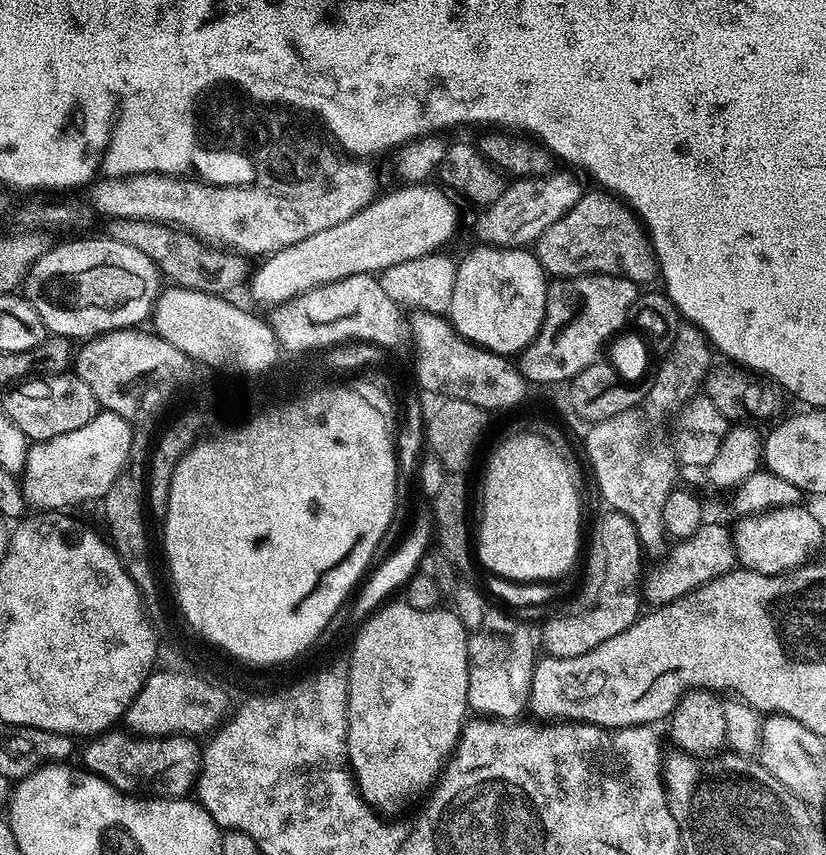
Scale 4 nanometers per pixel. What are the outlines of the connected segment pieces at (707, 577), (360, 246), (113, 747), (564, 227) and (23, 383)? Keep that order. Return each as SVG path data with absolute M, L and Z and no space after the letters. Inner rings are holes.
M705 522L690 538L677 540L671 546L673 548L669 547L659 557L661 560L649 572L647 569L643 577L642 596L647 603L649 600L649 605L669 604L679 596L685 596L687 592L700 588L706 582L733 571L738 564L736 547L732 545L731 531L727 527L724 529L720 524Z
M405 183L400 186L404 188L396 188L385 196L383 193L361 212L346 218L346 222L338 222L330 230L318 230L318 234L310 234L310 238L269 255L257 272L255 269L250 285L262 299L269 300L269 305L275 306L323 284L354 274L379 274L390 266L398 266L398 262L441 251L456 232L456 204L443 187L433 184Z
M120 730L102 732L98 736L91 737L85 743L88 745L84 748L82 764L89 772L93 772L95 776L101 776L103 780L109 780L119 792L143 794L148 798L184 798L195 789L196 780L200 776L202 748L193 737L183 734L178 736L142 736L128 730L116 731Z
M607 190L585 191L584 195L574 202L574 206L554 226L547 228L535 241L534 251L544 267L545 273L552 278L566 276L621 276L637 286L648 286L652 279L657 279L658 265L656 251L648 239L647 231L639 216L628 207L619 196Z
M48 374L43 378L25 378L5 392L8 393L2 400L2 407L14 422L14 426L18 426L18 430L22 430L22 434L32 442L49 440L58 434L70 434L70 430L78 430L78 426L86 426L86 422L93 420L98 411L94 394L90 394L86 382L82 382L74 374Z

